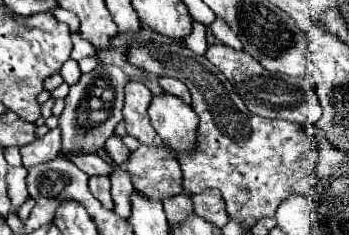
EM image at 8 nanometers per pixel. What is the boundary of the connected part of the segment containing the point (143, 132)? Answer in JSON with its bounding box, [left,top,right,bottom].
[125,81,155,145]

